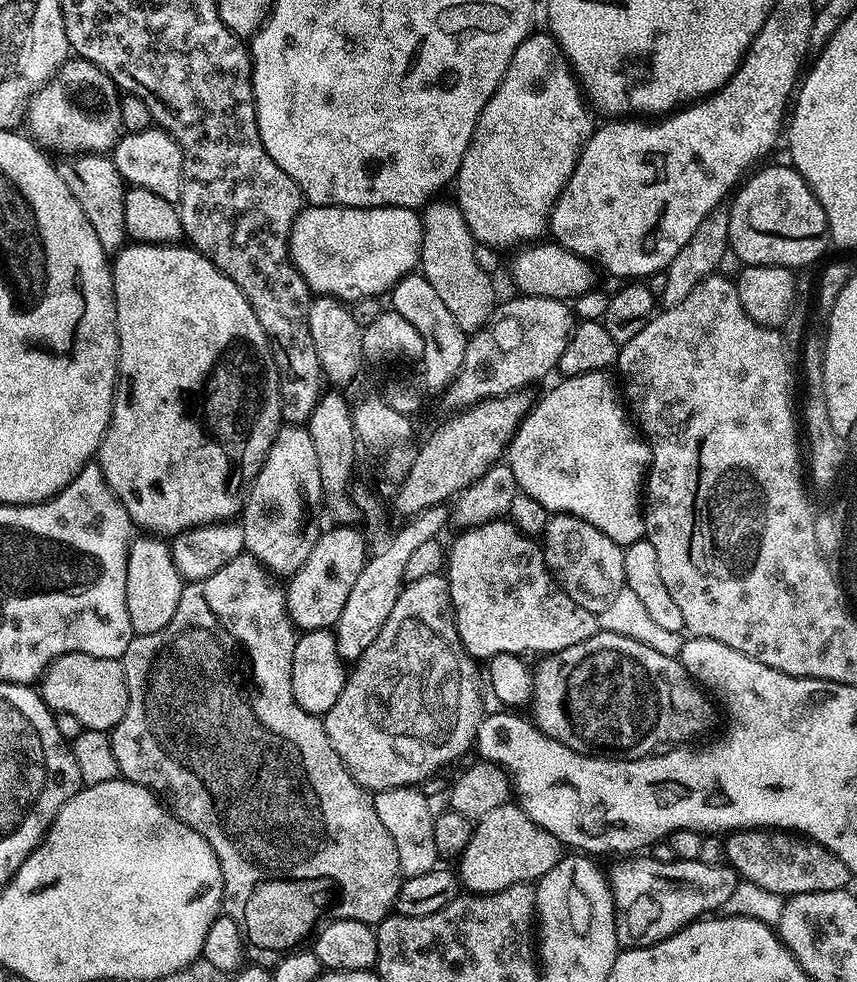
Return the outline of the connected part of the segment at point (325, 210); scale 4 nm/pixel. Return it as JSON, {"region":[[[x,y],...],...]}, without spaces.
{"region":[[[314,204],[301,208],[292,227],[289,255],[292,264],[299,269],[302,278],[313,293],[334,296],[345,302],[362,298],[377,298],[391,293],[403,276],[415,273],[420,262],[422,246],[421,213],[414,208],[347,208],[346,206],[322,206]]]}

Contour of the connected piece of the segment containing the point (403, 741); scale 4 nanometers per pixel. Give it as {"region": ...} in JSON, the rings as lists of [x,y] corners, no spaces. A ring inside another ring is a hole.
{"region":[[[443,575],[431,576],[430,578],[418,578],[405,583],[403,590],[398,594],[398,602],[394,602],[394,610],[390,610],[390,618],[386,618],[386,626],[366,646],[366,650],[361,654],[360,659],[355,661],[356,668],[347,673],[342,694],[338,694],[338,702],[330,706],[330,710],[324,713],[324,729],[330,738],[330,744],[334,750],[338,750],[338,758],[350,770],[350,774],[359,782],[362,787],[371,790],[373,793],[381,792],[387,788],[407,788],[409,786],[423,785],[423,780],[427,776],[435,774],[439,768],[444,768],[463,754],[467,748],[471,749],[476,742],[476,731],[480,721],[486,715],[484,700],[480,697],[480,684],[482,688],[482,676],[476,673],[477,661],[469,656],[468,651],[462,646],[460,635],[456,629],[456,620],[452,617],[452,599],[448,589],[448,581]]]}

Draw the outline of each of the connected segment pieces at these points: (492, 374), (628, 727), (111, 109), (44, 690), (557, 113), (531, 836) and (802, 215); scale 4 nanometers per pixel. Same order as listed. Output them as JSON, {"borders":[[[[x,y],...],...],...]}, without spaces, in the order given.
{"borders":[[[[519,294],[513,297],[505,304],[504,301],[497,303],[492,317],[468,336],[462,366],[442,392],[446,413],[455,414],[483,400],[527,389],[527,384],[542,379],[559,365],[562,350],[572,337],[573,309],[565,301],[554,298]]],[[[597,630],[590,638],[586,638],[586,642],[578,642],[578,646],[566,646],[566,650],[545,655],[541,660],[544,661],[540,664],[540,672],[538,668],[538,687],[534,692],[534,705],[536,704],[534,723],[550,738],[570,746],[570,750],[578,750],[589,754],[607,754],[613,760],[637,760],[643,756],[653,755],[663,745],[660,743],[667,736],[669,740],[667,743],[676,746],[681,742],[691,741],[688,740],[691,736],[702,735],[712,724],[713,701],[711,699],[709,699],[710,701],[704,700],[703,694],[699,692],[701,689],[694,683],[693,677],[685,672],[683,663],[679,659],[666,654],[658,654],[658,650],[650,650],[650,646],[642,646],[642,642],[634,642],[634,638],[626,638],[622,634],[610,634]]],[[[69,59],[48,88],[33,97],[26,114],[35,143],[45,149],[62,148],[64,152],[107,153],[122,135],[120,127],[121,93],[116,83],[89,60]]],[[[81,652],[59,656],[40,677],[38,691],[53,713],[71,714],[85,728],[107,732],[125,716],[129,702],[123,663],[120,660],[94,658]]],[[[533,31],[520,43],[518,50],[514,50],[514,58],[510,58],[510,66],[498,90],[490,102],[486,102],[474,126],[472,141],[454,181],[454,203],[462,210],[472,237],[481,245],[489,244],[492,248],[536,242],[543,237],[540,236],[543,232],[545,235],[549,231],[552,207],[570,174],[574,174],[580,151],[594,131],[585,89],[574,75],[567,53],[560,48],[555,36],[544,32]]],[[[509,802],[498,806],[498,810],[490,810],[481,820],[475,821],[472,837],[466,846],[466,850],[460,853],[458,863],[458,880],[464,884],[469,893],[487,894],[489,892],[501,892],[515,884],[527,884],[539,881],[541,876],[545,876],[554,867],[562,855],[562,845],[554,834],[550,834],[547,828],[538,826],[520,809],[519,804]]],[[[787,163],[784,164],[753,171],[731,197],[732,209],[726,212],[728,247],[731,255],[741,260],[741,265],[804,270],[830,248],[828,219],[818,198],[800,177],[800,173]]]]}

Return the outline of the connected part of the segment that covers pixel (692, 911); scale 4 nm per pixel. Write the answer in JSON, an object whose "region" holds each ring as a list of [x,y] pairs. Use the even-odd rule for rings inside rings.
{"region":[[[624,858],[621,864],[610,868],[612,893],[616,898],[618,927],[616,933],[620,939],[621,949],[641,948],[662,942],[670,938],[678,930],[682,930],[694,920],[716,914],[723,909],[726,898],[734,891],[734,886],[741,882],[740,875],[727,863],[707,864],[701,860],[675,860],[674,862],[658,862],[651,858]]]}

